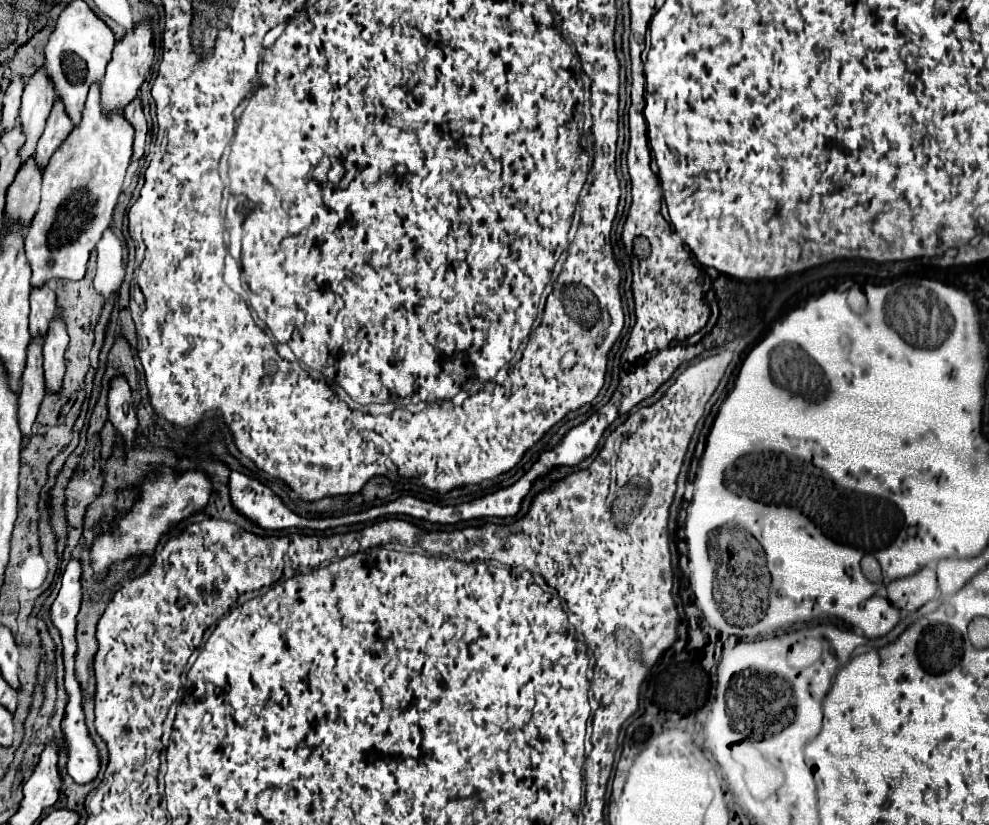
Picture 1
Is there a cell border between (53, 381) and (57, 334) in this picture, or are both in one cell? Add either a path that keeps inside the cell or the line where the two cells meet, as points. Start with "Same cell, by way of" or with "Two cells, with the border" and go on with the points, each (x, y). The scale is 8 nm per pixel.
Same cell, by way of (55, 370)

